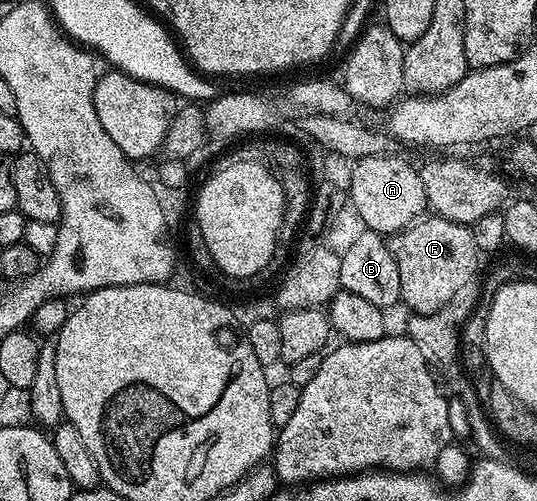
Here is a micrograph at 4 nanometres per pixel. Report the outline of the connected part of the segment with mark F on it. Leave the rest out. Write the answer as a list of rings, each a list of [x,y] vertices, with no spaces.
[[[429,215],[400,233],[392,234],[388,243],[399,267],[401,301],[407,308],[413,309],[409,311],[414,314],[439,311],[447,303],[447,299],[451,299],[451,295],[455,295],[459,287],[470,284],[477,273],[479,250],[470,226]]]

